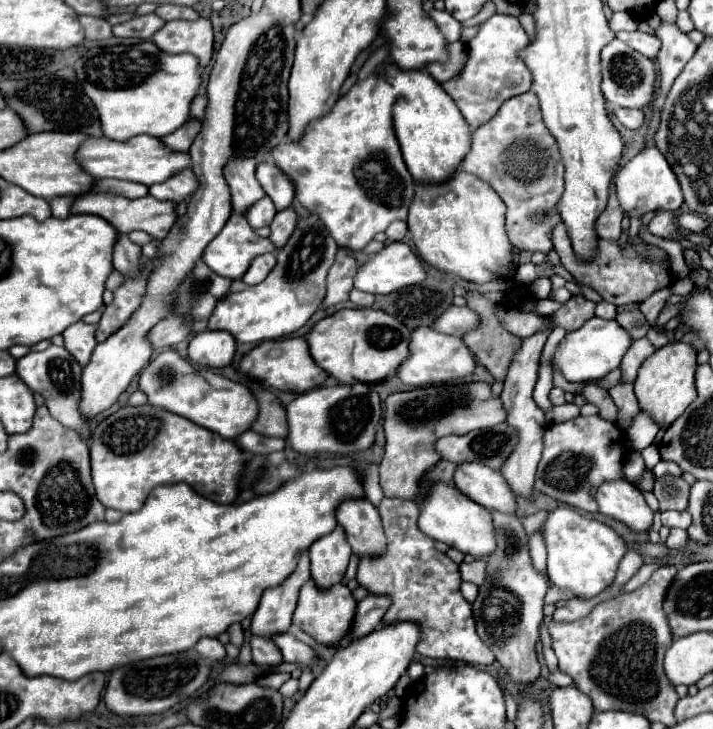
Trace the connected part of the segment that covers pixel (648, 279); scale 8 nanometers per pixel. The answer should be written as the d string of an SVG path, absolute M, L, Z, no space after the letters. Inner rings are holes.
M558 223L554 229L552 229L552 245L556 249L556 253L560 255L560 261L564 263L564 267L570 271L570 275L584 283L584 285L590 285L592 289L596 289L604 301L610 301L614 303L616 307L620 305L626 305L626 303L642 303L646 297L650 297L654 291L662 289L662 287L670 287L672 283L672 273L670 273L670 265L664 263L650 263L650 261L644 261L636 251L634 247L628 243L626 249L622 251L620 245L616 241L606 241L606 239L600 239L600 245L598 245L598 255L594 261L586 263L582 259L578 259L572 251L572 245L570 245L570 237L566 233L566 227L562 223Z

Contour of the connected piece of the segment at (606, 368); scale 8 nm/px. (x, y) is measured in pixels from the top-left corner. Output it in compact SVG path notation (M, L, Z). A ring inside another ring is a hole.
M592 317L590 321L586 321L586 325L582 325L582 329L576 329L574 333L568 333L562 343L558 345L554 357L552 357L552 365L558 367L564 377L568 381L592 381L592 379L600 379L606 373L618 369L624 353L628 351L628 347L632 345L632 337L626 329L622 329L618 325L618 321L610 319L600 319L600 317Z

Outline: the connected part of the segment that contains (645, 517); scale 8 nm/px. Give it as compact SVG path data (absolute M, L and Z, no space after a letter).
M604 481L594 497L602 515L622 521L634 531L650 529L654 513L646 505L638 487L634 487L630 481Z

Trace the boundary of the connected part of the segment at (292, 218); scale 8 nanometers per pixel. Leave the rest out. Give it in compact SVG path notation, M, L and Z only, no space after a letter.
M292 207L288 209L282 209L276 213L272 225L270 225L270 239L274 241L276 249L282 249L286 245L286 241L290 239L290 235L294 233L296 229L296 223L298 223L298 215Z

